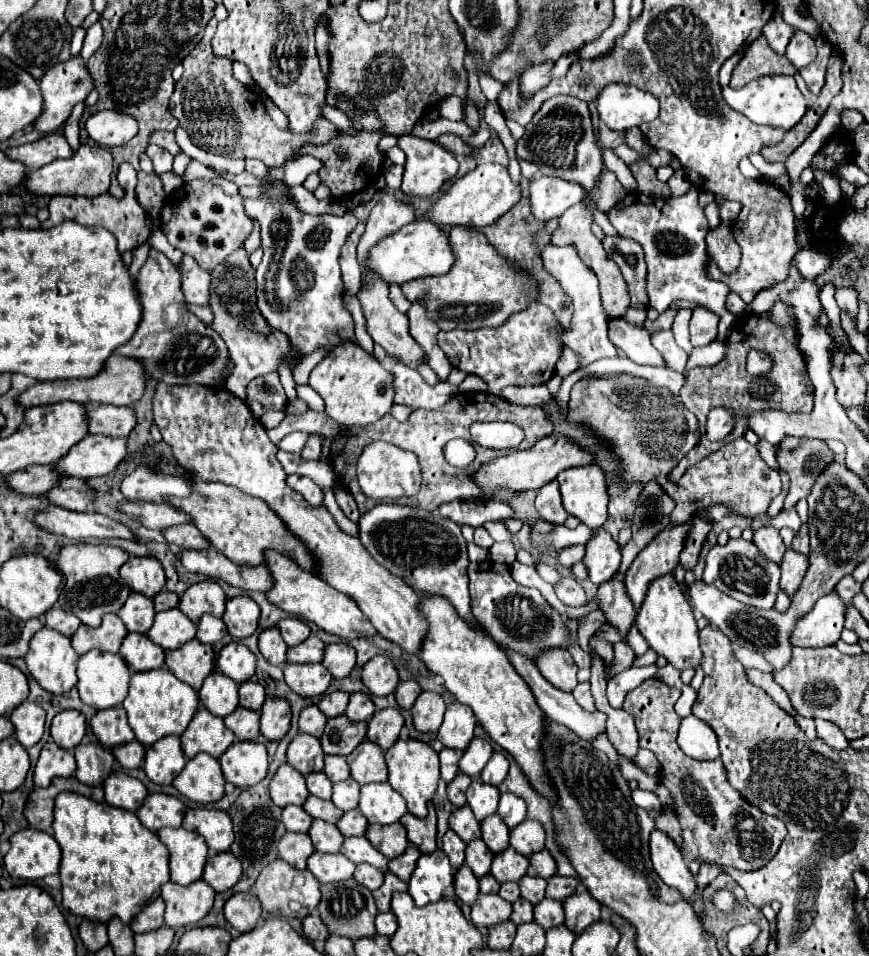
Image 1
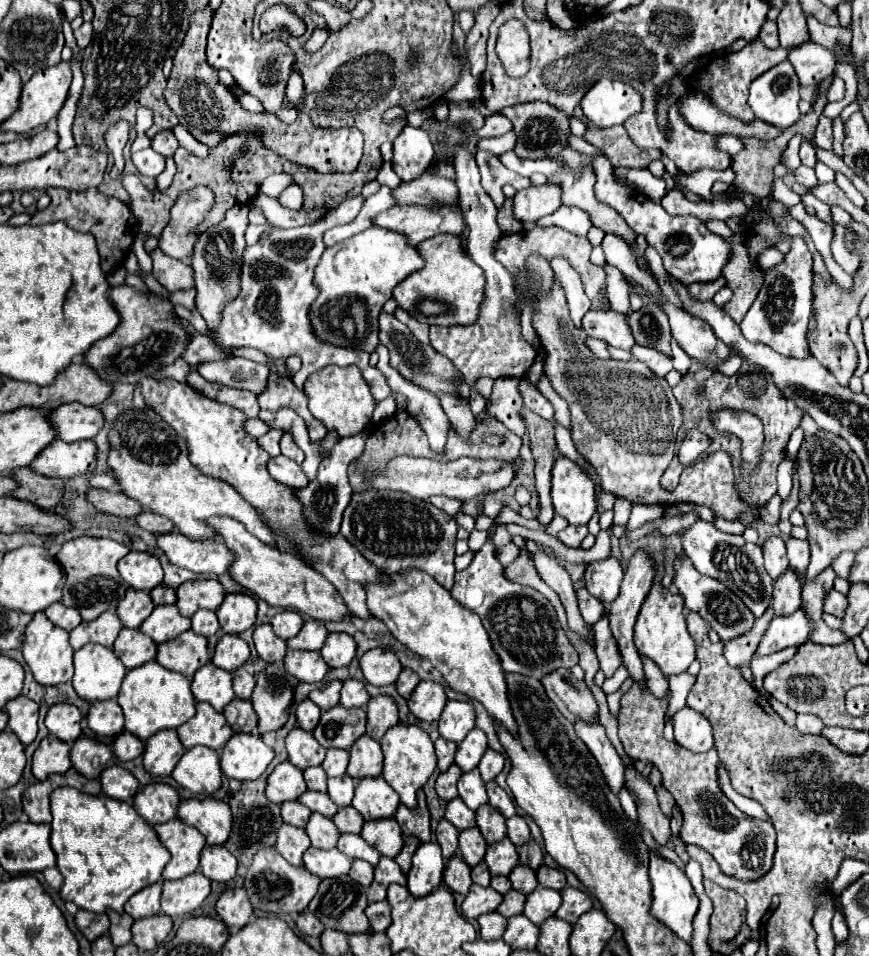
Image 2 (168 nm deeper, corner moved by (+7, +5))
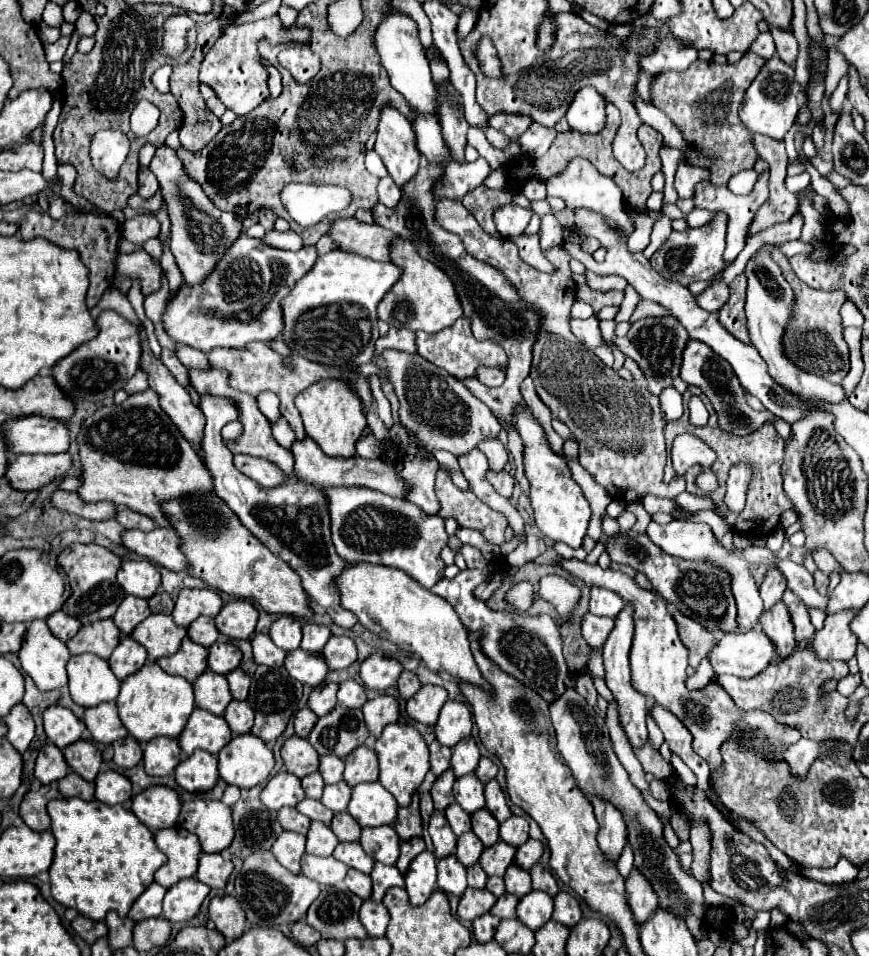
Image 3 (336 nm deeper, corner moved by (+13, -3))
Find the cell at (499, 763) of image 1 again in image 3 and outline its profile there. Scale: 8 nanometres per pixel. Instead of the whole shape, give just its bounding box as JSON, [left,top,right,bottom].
[476,757,498,783]

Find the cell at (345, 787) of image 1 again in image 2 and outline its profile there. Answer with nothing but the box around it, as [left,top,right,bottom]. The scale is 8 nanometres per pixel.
[328,775,354,807]

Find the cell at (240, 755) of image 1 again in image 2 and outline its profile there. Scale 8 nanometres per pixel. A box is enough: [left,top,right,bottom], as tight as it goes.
[220,733,274,781]

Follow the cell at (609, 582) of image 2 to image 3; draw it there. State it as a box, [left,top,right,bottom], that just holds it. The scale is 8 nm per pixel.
[590,587,624,617]

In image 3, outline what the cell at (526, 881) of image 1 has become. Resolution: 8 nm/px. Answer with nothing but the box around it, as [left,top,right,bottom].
[504,865,532,897]

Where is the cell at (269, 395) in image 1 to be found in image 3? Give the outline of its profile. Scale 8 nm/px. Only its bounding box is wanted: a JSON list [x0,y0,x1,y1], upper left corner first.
[176,345,206,367]

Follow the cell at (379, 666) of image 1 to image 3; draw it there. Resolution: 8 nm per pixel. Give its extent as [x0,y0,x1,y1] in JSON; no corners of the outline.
[360,653,402,691]

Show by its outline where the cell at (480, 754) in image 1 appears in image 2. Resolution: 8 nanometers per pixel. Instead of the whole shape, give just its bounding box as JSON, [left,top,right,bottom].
[456,727,488,773]

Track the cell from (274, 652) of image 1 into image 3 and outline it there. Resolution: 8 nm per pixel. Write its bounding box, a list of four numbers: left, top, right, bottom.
[252,633,286,667]

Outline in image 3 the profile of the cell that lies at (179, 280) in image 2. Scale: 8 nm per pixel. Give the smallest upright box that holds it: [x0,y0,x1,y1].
[114,249,162,295]

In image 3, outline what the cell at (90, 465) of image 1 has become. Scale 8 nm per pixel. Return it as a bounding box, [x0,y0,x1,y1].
[4,455,70,491]

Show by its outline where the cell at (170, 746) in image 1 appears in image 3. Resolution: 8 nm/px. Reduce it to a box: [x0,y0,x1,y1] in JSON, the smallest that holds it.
[144,737,180,775]

